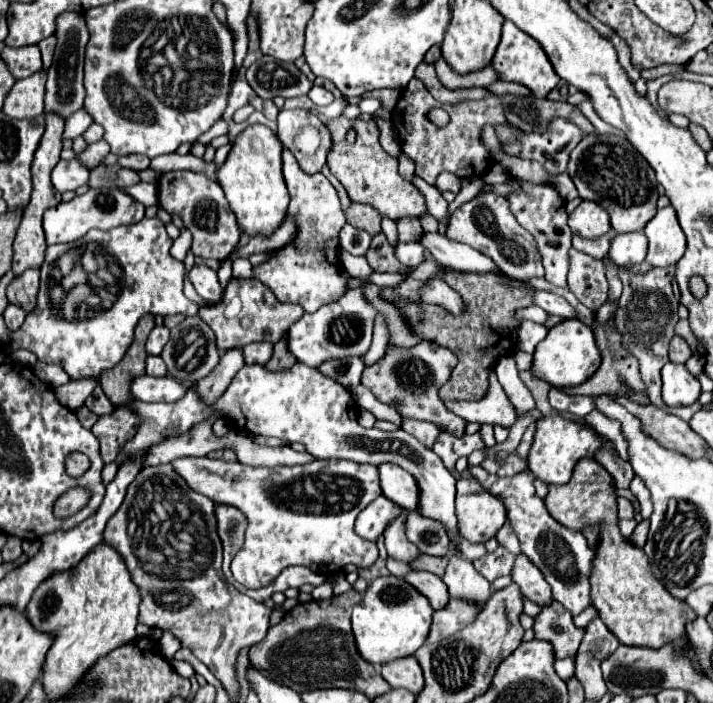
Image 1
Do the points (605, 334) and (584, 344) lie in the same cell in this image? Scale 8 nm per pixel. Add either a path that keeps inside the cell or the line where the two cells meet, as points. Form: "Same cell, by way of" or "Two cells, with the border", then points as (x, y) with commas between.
Two cells, with the border (564, 389), (581, 385), (581, 383), (590, 379), (591, 375), (594, 375), (599, 365), (601, 365), (602, 355), (597, 347), (592, 326)

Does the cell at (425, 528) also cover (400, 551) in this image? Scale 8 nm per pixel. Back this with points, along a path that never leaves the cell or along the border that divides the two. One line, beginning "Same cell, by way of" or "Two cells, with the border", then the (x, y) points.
Two cells, with the border (408, 510), (404, 522), (404, 532), (407, 539), (414, 543), (416, 548), (419, 548), (420, 554)

